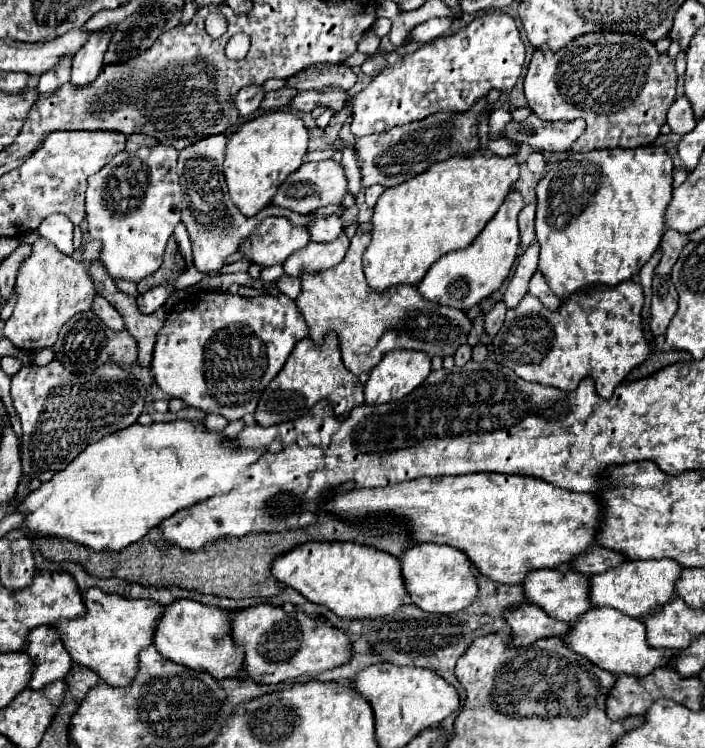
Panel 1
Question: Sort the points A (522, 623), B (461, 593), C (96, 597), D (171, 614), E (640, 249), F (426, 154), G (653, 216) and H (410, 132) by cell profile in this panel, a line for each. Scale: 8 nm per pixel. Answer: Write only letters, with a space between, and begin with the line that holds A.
A
B
C
D
E G
F H

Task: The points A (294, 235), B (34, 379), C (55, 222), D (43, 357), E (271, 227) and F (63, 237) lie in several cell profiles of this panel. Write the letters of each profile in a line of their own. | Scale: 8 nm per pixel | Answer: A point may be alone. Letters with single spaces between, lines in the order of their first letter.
A E
B
C F
D

